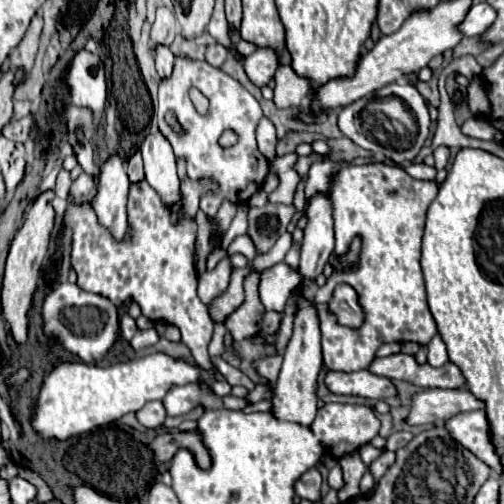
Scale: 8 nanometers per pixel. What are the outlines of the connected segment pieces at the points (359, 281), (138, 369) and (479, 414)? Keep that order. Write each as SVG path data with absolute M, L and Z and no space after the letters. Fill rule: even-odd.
M383 163L341 167L335 175L331 191L335 223L333 255L345 255L355 237L361 239L361 251L357 263L343 271L335 269L327 283L315 293L317 307L321 307L321 347L325 367L333 371L367 369L373 363L379 345L391 341L415 341L427 345L437 333L419 265L425 213L437 191L439 187L435 181L417 181L401 167L387 167ZM339 283L347 283L359 293L359 303L365 311L365 323L359 329L341 327L337 319L325 311L325 303L329 303L333 289Z
M153 353L127 363L97 367L87 363L59 363L43 379L33 405L31 427L43 439L65 441L113 423L125 413L139 411L147 401L163 399L173 385L189 385L199 379L199 369L165 353Z
M469 411L457 413L445 421L445 429L453 441L469 449L483 463L487 463L493 471L501 473L501 463L497 463L497 453L489 443L489 423L485 423L485 411Z

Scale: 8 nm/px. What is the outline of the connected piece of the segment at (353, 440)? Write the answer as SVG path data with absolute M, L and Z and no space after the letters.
M325 403L319 411L317 417L311 425L313 435L319 439L323 451L333 457L333 459L341 459L347 453L357 451L359 447L367 445L377 433L379 433L379 419L375 417L371 407L365 405L353 405L353 403Z

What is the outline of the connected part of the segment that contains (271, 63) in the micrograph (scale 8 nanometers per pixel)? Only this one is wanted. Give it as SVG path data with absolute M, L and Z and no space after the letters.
M257 49L243 61L243 69L247 77L257 87L265 87L273 79L277 67L279 67L277 55L273 55L273 51L269 49Z

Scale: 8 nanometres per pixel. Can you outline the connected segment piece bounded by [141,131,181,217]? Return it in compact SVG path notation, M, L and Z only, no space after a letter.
M161 131L151 133L141 143L141 153L145 161L145 179L161 195L163 203L173 209L173 217L179 215L179 177L175 169L175 155L169 141Z

